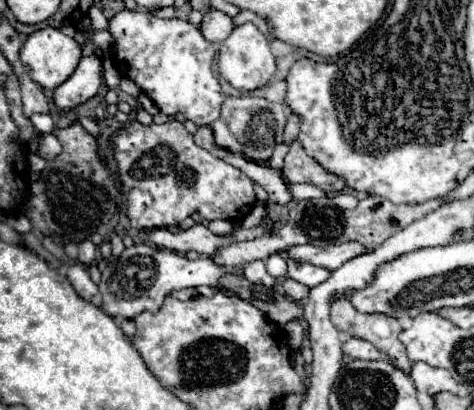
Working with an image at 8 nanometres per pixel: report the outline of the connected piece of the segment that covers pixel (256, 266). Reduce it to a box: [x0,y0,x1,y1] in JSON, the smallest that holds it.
[244,261,274,287]

